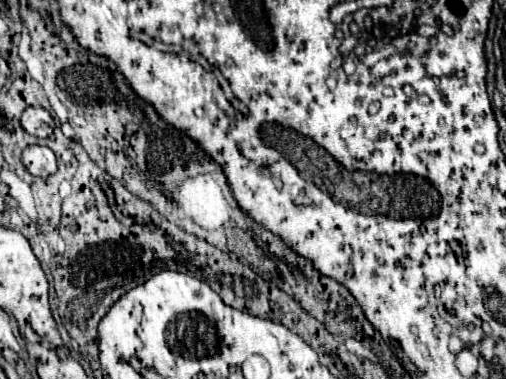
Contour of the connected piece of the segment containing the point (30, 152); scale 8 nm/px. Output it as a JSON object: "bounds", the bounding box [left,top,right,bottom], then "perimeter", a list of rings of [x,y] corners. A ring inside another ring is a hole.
{"bounds":[22,145,56,177],"perimeter":[[[28,145],[22,151],[22,163],[36,177],[48,177],[56,171],[56,157],[46,145]]]}

